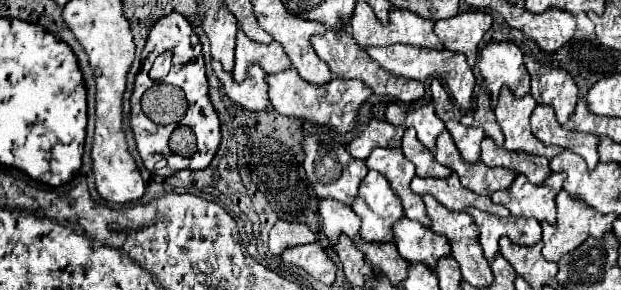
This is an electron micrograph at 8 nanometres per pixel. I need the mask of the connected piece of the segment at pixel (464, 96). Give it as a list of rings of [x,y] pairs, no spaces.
[[[390,45],[390,47],[368,47],[368,55],[384,67],[384,71],[396,75],[396,77],[406,77],[406,79],[416,79],[416,81],[426,81],[426,79],[438,79],[446,85],[446,89],[452,93],[454,101],[462,109],[472,109],[472,93],[474,93],[474,73],[466,63],[466,57],[460,53],[452,53],[448,49],[444,51],[430,51],[430,49],[420,49],[412,45]]]

